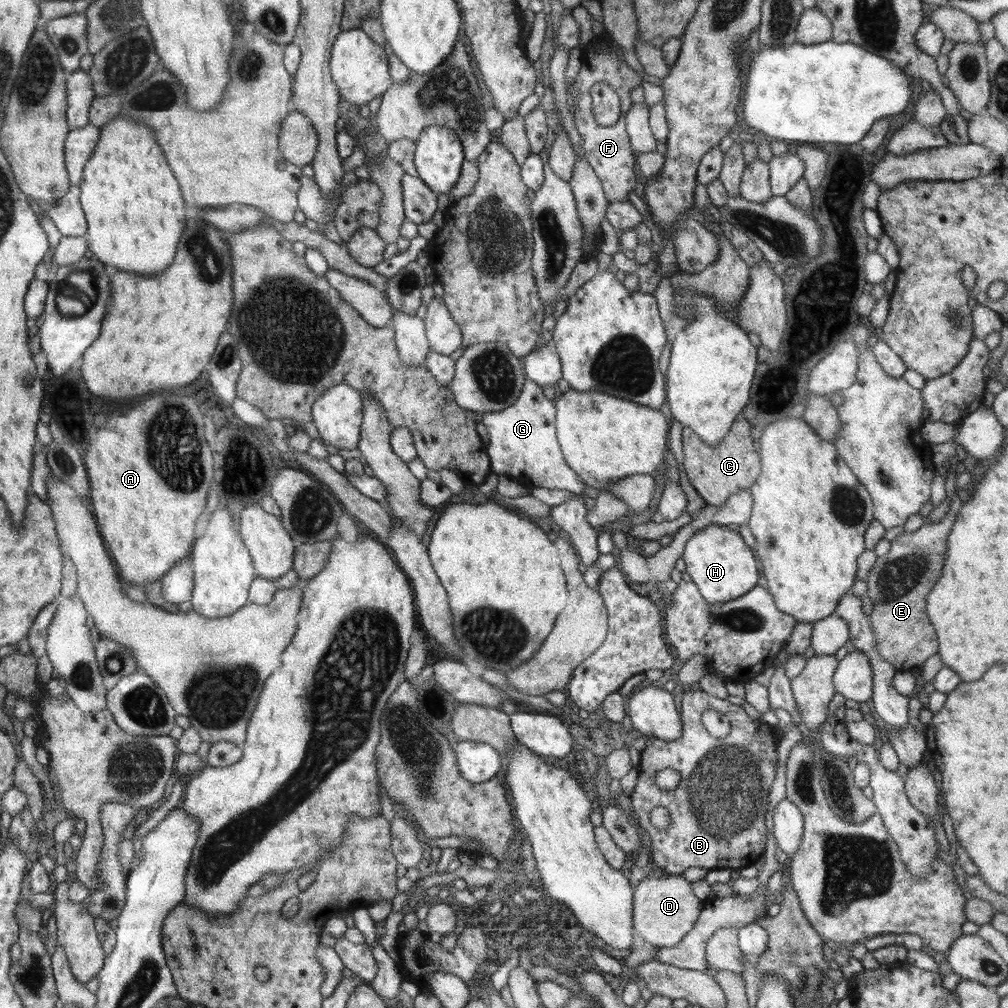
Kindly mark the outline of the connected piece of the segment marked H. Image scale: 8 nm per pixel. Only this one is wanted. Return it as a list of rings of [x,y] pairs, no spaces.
[[[710,524],[702,530],[696,531],[694,536],[688,540],[682,558],[686,564],[685,571],[691,576],[691,581],[699,588],[704,600],[710,604],[724,604],[746,594],[758,584],[760,564],[756,564],[755,555],[754,551],[745,544],[738,530],[728,529],[725,525]]]

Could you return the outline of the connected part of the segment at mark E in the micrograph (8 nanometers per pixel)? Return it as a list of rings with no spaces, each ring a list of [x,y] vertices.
[[[954,494],[944,518],[938,523],[926,520],[917,531],[898,535],[891,542],[890,551],[886,555],[878,556],[869,572],[866,580],[868,590],[865,594],[872,599],[874,605],[874,610],[868,616],[877,640],[877,649],[881,657],[890,661],[898,671],[912,670],[938,653],[939,642],[927,615],[926,599],[942,574],[946,540],[960,506],[962,500]]]

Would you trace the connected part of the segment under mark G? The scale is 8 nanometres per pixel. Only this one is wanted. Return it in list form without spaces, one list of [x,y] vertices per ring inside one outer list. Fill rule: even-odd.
[[[528,378],[512,405],[501,412],[484,413],[483,423],[490,436],[490,444],[485,451],[491,472],[518,478],[526,486],[557,488],[581,495],[585,482],[564,460],[556,434],[556,414],[554,400],[549,400],[542,387]]]

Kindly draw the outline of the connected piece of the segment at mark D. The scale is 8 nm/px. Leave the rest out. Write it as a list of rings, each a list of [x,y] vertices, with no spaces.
[[[655,875],[644,877],[634,888],[633,927],[635,934],[642,936],[653,946],[676,946],[693,929],[698,920],[702,903],[692,892],[690,882],[680,875]]]

